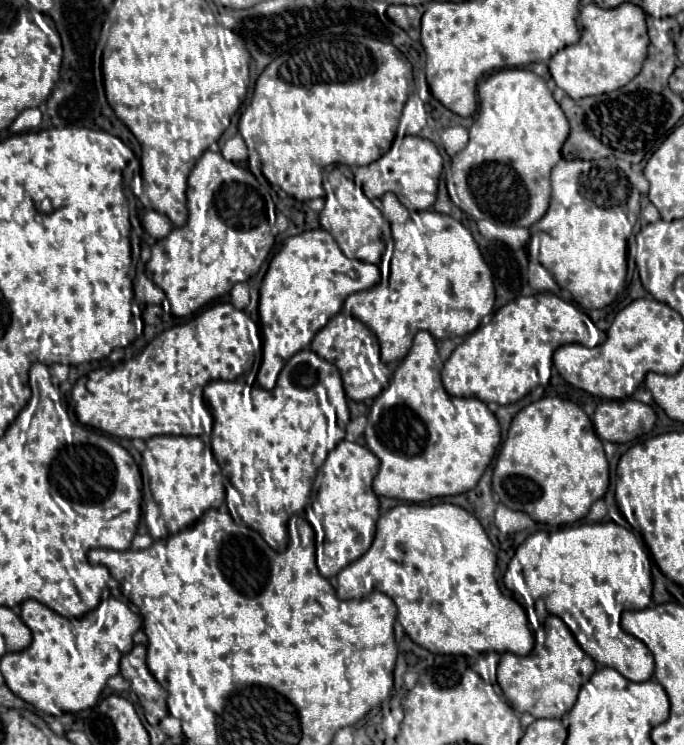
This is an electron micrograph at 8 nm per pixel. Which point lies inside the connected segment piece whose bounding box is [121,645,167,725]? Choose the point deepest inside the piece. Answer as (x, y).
(153, 698)

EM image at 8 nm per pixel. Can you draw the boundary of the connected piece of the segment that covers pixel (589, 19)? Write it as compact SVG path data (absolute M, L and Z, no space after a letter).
M589 3L581 9L579 31L579 43L561 49L549 63L549 71L557 87L561 87L571 99L615 91L627 85L627 81L641 71L647 57L649 37L645 13L637 5L623 3L615 9L601 9L595 3Z

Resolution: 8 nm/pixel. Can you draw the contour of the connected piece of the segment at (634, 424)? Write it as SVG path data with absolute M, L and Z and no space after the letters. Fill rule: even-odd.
M635 399L605 401L595 409L593 425L603 441L631 443L647 433L655 425L655 411Z

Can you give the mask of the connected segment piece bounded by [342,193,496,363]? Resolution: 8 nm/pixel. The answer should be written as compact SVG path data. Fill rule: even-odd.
M393 193L385 194L381 200L382 215L390 224L395 242L393 259L401 259L401 265L391 269L387 285L349 295L342 312L353 315L377 335L381 361L391 363L407 355L417 331L429 331L437 339L473 333L493 313L496 293L491 269L483 261L469 229L433 209L407 211Z

